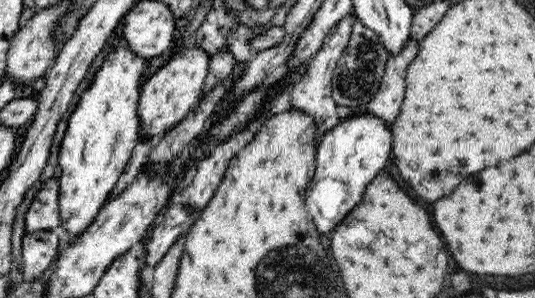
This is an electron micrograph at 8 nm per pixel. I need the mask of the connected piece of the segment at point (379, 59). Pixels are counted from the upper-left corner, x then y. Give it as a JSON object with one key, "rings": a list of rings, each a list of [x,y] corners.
{"rings":[[[355,20],[347,47],[343,50],[333,74],[332,98],[335,103],[351,108],[369,103],[379,89],[389,56],[389,50],[383,46],[379,36],[365,27],[361,20]]]}

